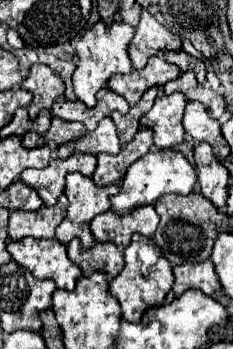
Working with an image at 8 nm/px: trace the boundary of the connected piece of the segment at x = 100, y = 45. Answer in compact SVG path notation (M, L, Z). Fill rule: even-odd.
M99 21L93 27L89 27L85 35L79 39L77 43L79 63L73 71L73 87L75 87L77 99L83 101L87 107L95 105L95 93L107 85L111 75L129 73L133 69L131 59L127 55L127 47L133 35L135 35L135 29L123 21L113 21L111 25L105 25L103 21Z

